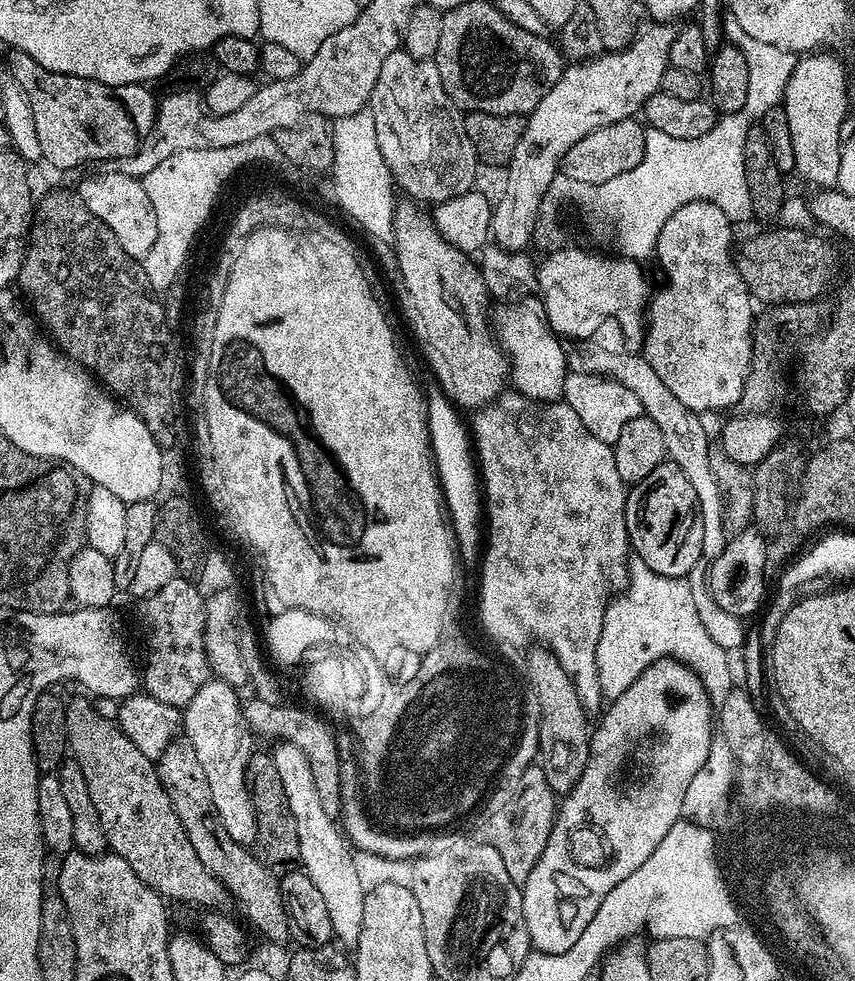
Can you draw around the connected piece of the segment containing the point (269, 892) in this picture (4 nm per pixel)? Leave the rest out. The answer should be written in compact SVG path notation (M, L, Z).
M177 738L170 746L166 746L155 765L162 786L174 806L174 814L178 814L178 822L182 822L186 838L190 838L190 846L194 846L194 854L198 854L202 866L206 866L206 870L210 870L210 874L222 882L235 903L236 900L240 903L245 916L243 919L249 925L252 923L266 939L276 944L289 943L286 906L282 906L282 890L277 873L267 868L259 855L252 853L251 856L248 853L251 851L245 845L234 842L234 838L226 834L226 826L222 826L217 815L214 794L210 794L210 782L206 782L204 761L198 755L197 745L187 738Z

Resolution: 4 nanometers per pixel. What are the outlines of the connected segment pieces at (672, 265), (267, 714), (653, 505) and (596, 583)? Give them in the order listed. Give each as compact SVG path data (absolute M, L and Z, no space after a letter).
M705 200L690 202L670 214L666 226L662 226L662 234L658 234L654 253L654 260L660 263L668 284L656 288L648 301L642 355L654 374L662 378L666 390L670 390L682 406L697 414L735 409L744 393L748 373L752 371L754 297L736 268L732 228L733 221L728 220L718 206Z
M255 698L249 704L247 702L243 705L242 719L247 722L257 737L265 736L266 739L272 740L271 742L284 741L293 744L302 750L302 754L306 754L326 814L330 814L333 818L339 817L341 815L341 745L336 745L335 734L323 724L325 721L315 711L307 707L304 707L305 709L286 707L271 705L261 698Z
M665 462L653 470L642 482L631 485L633 490L640 490L640 502L636 506L636 526L638 532L656 532L656 544L660 552L672 552L664 560L676 560L678 552L690 554L688 560L701 563L702 530L700 529L700 507L698 494L694 494L694 486L690 486L690 478L682 474L678 465Z
M515 390L501 392L492 403L479 409L473 416L476 417L470 420L470 436L474 441L475 455L478 457L478 472L482 477L482 496L486 501L486 547L482 552L484 569L480 572L480 624L496 640L546 642L558 662L572 677L573 685L584 707L588 710L596 707L599 709L602 697L596 665L598 638L602 634L604 613L608 611L609 603L614 596L612 587L623 589L630 575L628 565L630 545L624 517L626 485L622 482L622 478L618 478L618 466L614 466L612 445L594 438L594 434L590 434L590 430L582 426L582 418L578 418L578 414L574 414L574 410L570 410L568 404L531 400Z

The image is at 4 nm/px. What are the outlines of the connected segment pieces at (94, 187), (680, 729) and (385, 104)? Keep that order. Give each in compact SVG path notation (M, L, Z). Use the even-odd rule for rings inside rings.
M118 170L104 172L101 176L88 176L78 187L78 195L90 214L114 230L114 238L118 238L120 249L127 256L143 258L148 255L158 238L158 222L154 218L154 206L150 206L150 197L137 177L127 176Z
M665 658L654 662L626 690L626 694L611 701L607 707L603 709L605 712L604 717L600 720L600 725L597 728L595 725L594 731L591 733L588 765L582 772L582 776L578 778L577 784L559 801L556 821L552 824L550 838L546 842L546 850L542 850L542 858L538 858L534 870L530 870L530 878L526 878L526 882L522 886L526 926L532 939L532 948L538 952L562 954L562 950L570 950L570 946L574 946L574 942L578 942L582 930L586 930L590 918L594 918L594 914L598 914L598 906L602 906L602 898L606 898L606 894L610 894L610 890L614 890L614 886L618 886L618 882L622 882L622 878L630 878L630 874L634 874L634 870L638 870L638 866L642 866L642 862L646 862L646 858L650 858L650 854L654 854L658 842L662 842L662 838L666 838L666 830L670 830L670 826L674 826L677 820L681 819L683 812L680 811L684 808L684 801L689 799L686 786L690 786L690 778L694 778L694 774L698 770L702 770L704 758L708 756L714 739L714 733L712 733L714 705L706 694L704 684L688 665L681 664L675 658ZM631 760L637 760L644 769L639 772L636 768L628 768Z
M403 50L390 54L390 58L382 62L382 74L378 74L378 82L372 91L370 109L374 116L375 131L378 134L378 147L386 166L392 171L395 187L401 193L409 192L412 195L409 197L413 201L435 206L450 198L458 198L460 195L456 190L460 190L460 186L456 186L452 172L448 178L436 178L438 166L442 164L438 164L434 156L436 150L432 148L430 128L422 126L418 118L418 106L416 106L418 78L412 62L419 62L419 59ZM432 168L436 170L434 172L436 176L432 176Z

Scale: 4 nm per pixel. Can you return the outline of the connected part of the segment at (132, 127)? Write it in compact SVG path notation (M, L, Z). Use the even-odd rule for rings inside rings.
M9 51L8 73L11 79L30 98L30 110L34 110L34 122L38 129L38 142L47 163L56 168L76 168L79 164L88 164L91 160L113 160L119 162L133 156L150 134L156 121L158 109L157 97L152 97L151 87L142 84L103 84L70 74L58 74L46 70L30 54Z

